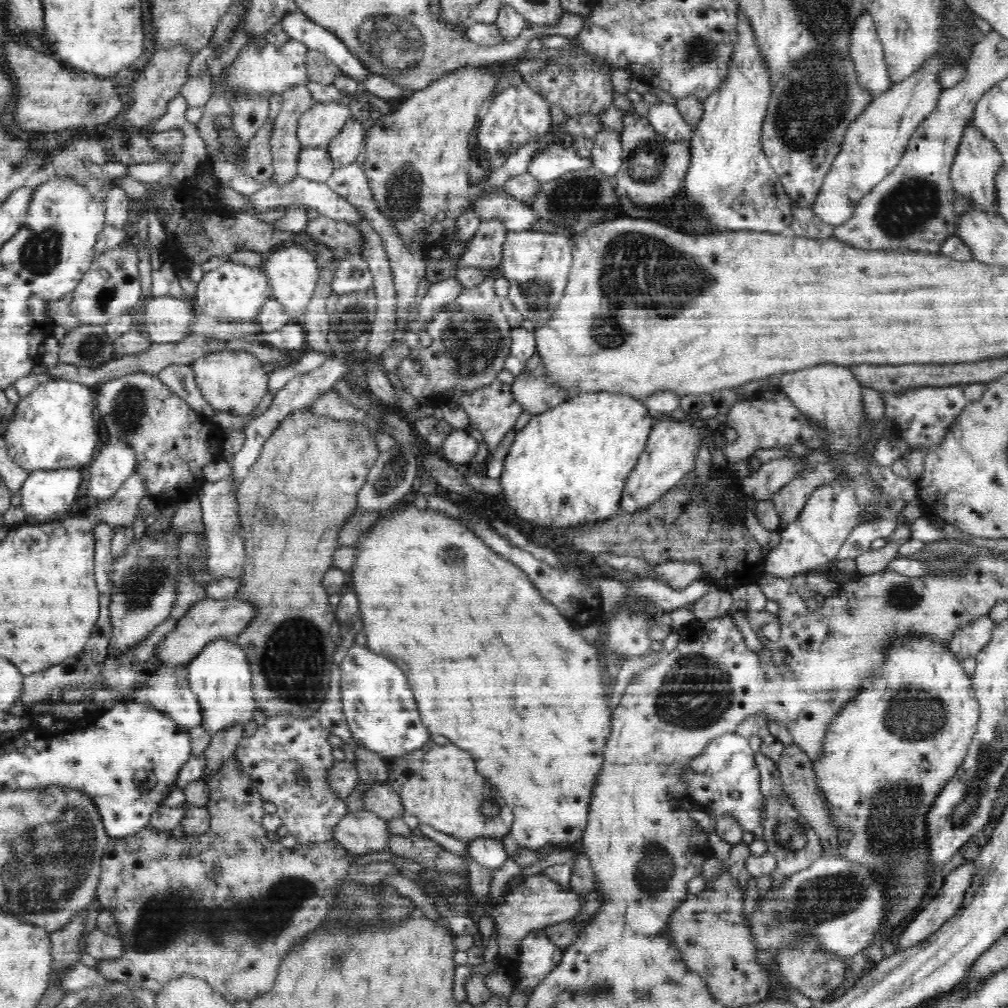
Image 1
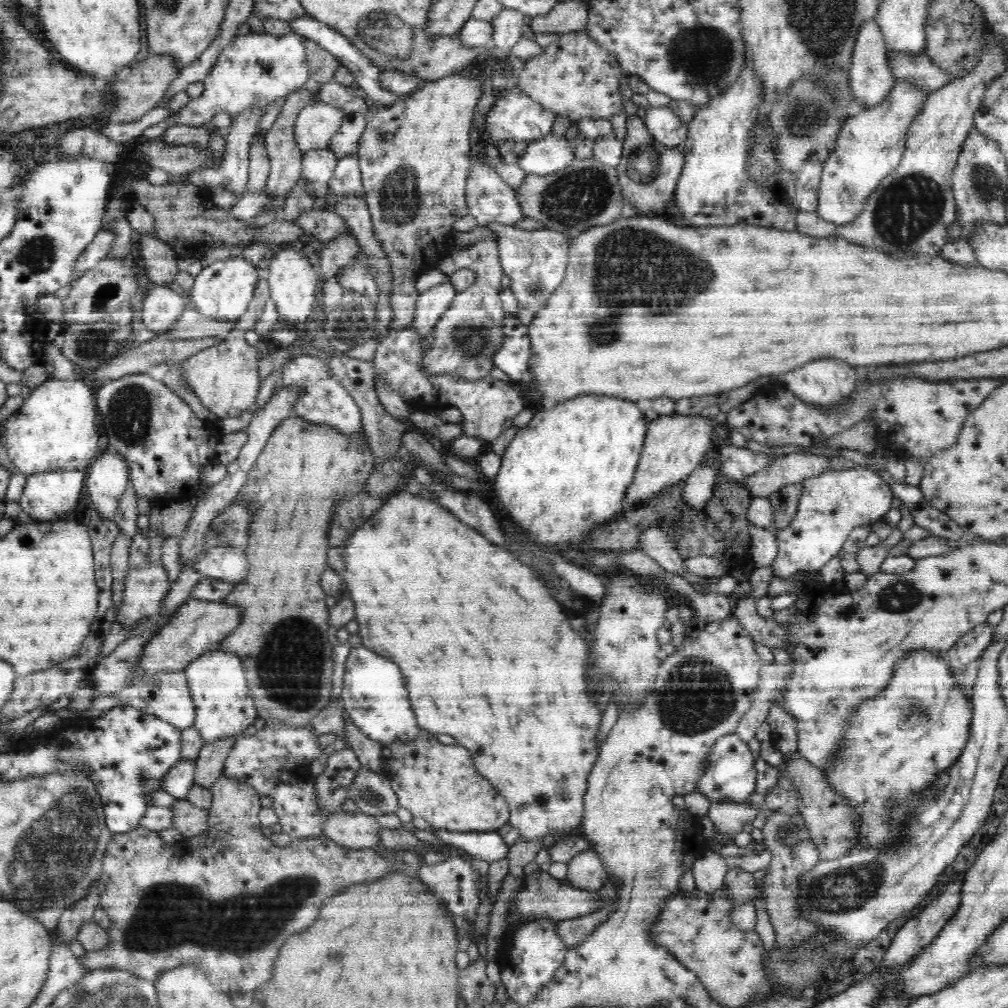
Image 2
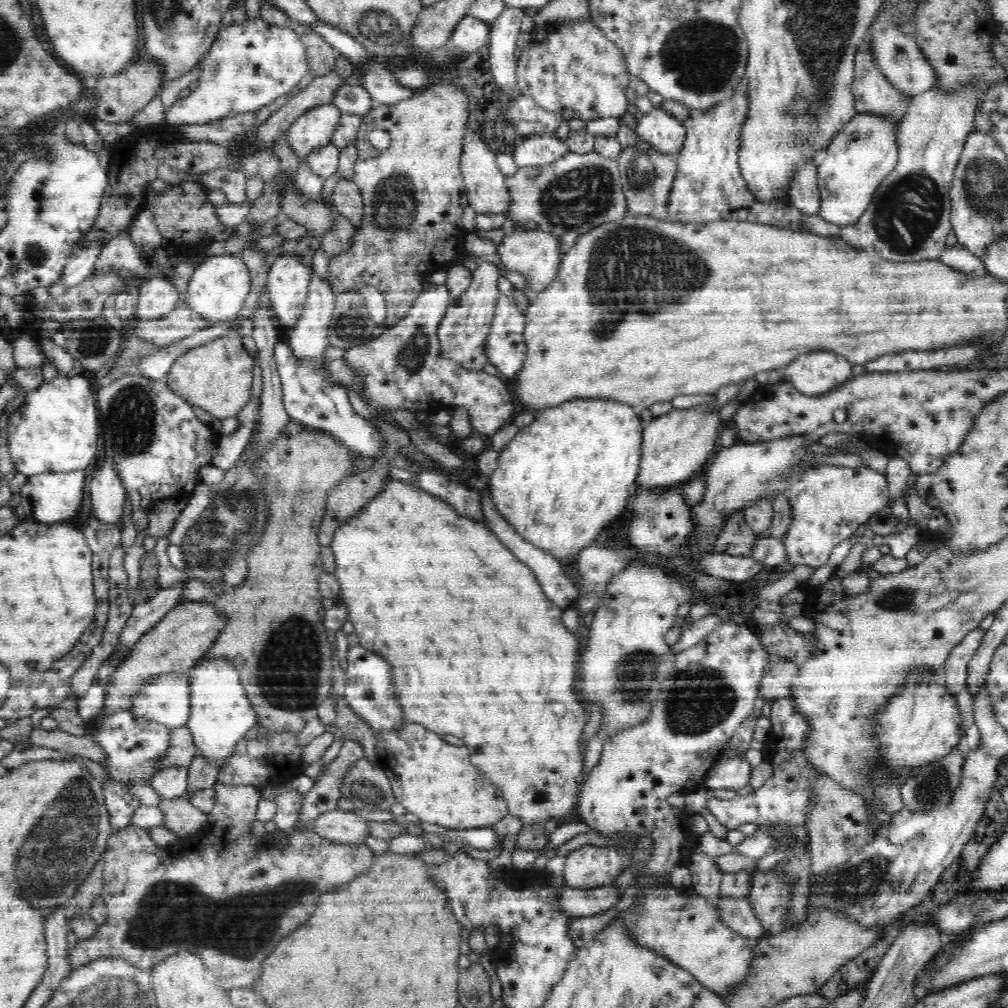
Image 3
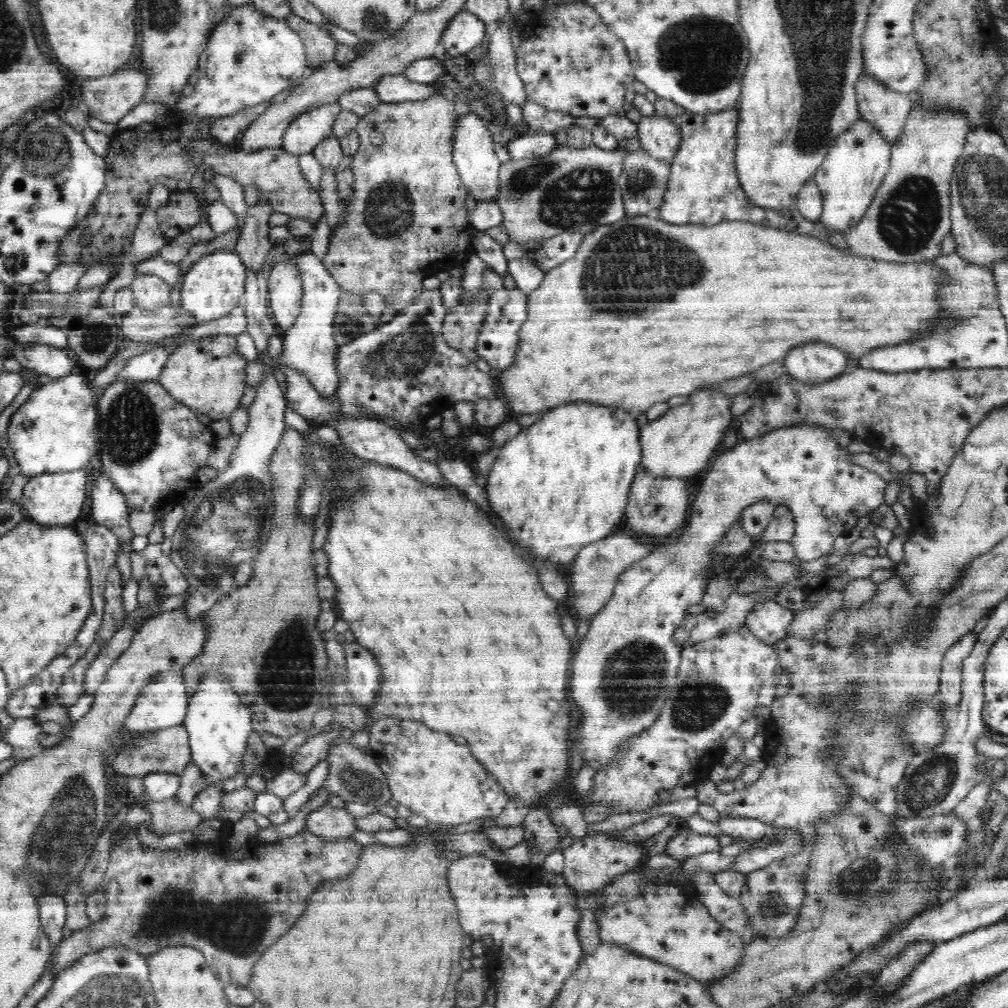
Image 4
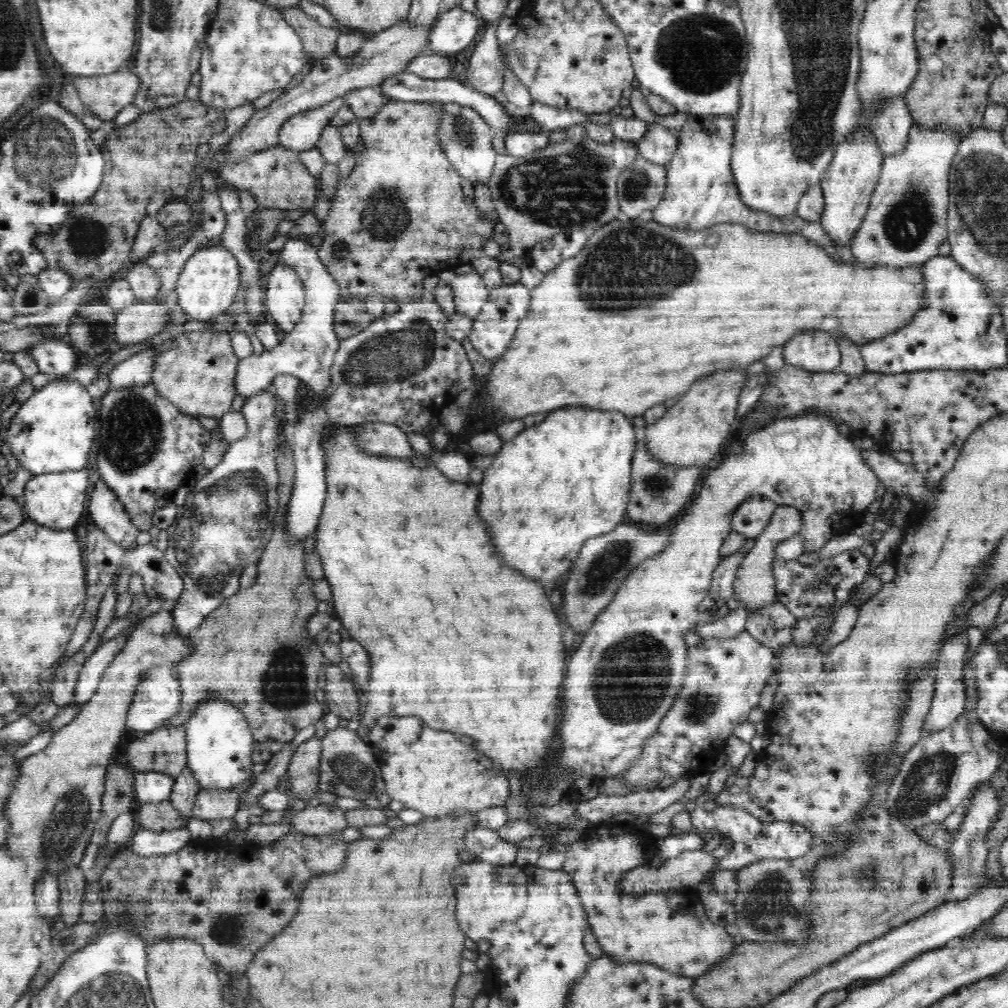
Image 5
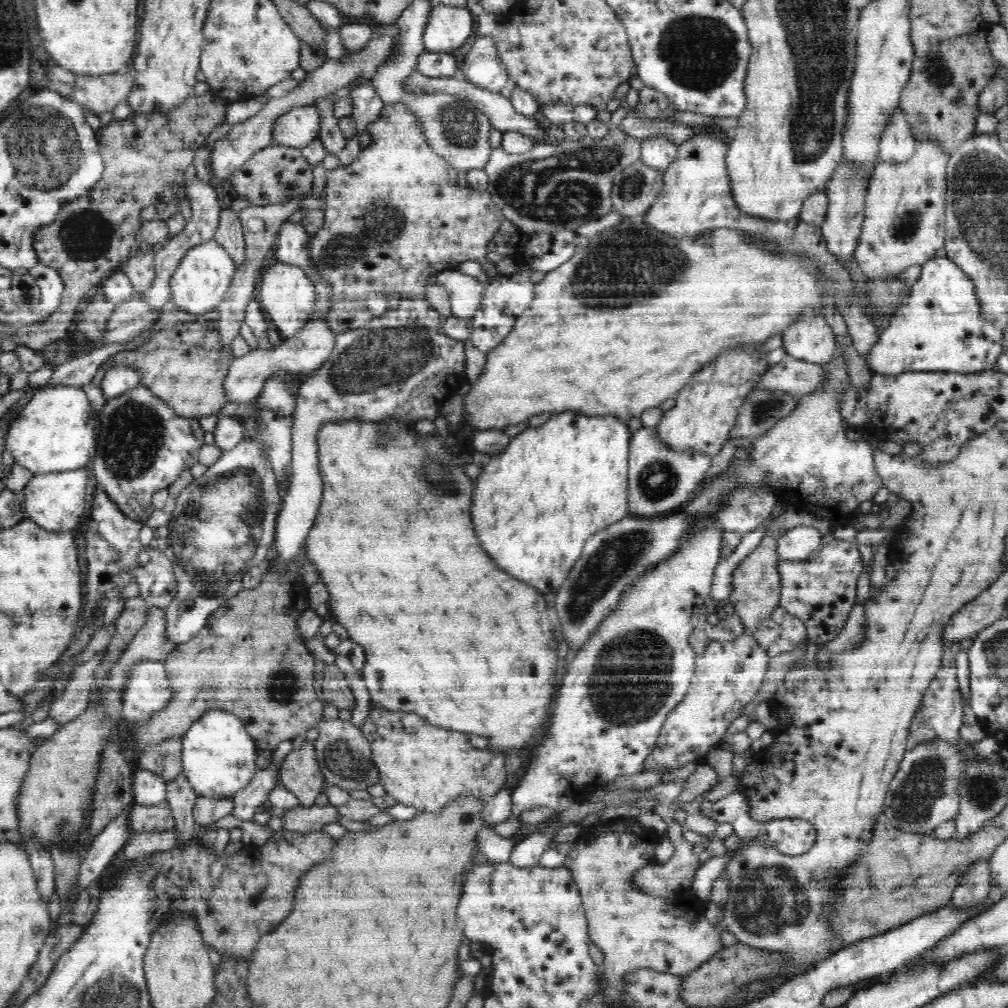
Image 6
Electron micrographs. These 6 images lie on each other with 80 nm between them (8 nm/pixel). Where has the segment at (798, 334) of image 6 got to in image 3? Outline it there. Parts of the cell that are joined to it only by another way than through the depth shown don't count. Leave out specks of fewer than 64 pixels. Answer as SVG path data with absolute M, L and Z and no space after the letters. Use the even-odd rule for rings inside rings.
M812 352L796 358L784 369L783 380L805 397L826 397L850 382L853 364L840 354Z

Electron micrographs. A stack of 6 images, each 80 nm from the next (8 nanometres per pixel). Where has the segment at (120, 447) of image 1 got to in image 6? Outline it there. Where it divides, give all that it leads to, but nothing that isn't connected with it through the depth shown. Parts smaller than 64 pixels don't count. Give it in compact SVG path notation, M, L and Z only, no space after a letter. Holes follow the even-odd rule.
M99 485L94 493L90 516L98 523L100 537L117 554L117 565L122 568L138 566L138 556L143 552L139 534L144 524L128 518Z

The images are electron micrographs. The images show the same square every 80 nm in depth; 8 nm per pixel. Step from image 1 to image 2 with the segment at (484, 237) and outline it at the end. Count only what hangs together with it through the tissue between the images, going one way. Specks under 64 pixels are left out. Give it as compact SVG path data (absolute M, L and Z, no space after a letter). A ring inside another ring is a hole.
M486 238L477 241L474 244L462 248L460 251L449 251L444 256L436 268L440 269L446 275L450 275L460 269L470 269L475 272L476 280L466 290L455 294L451 305L440 315L440 320L432 330L432 342L430 350L426 350L424 360L422 360L422 369L432 375L441 375L442 373L456 373L462 379L478 380L484 376L490 375L490 370L495 367L494 356L503 344L503 324L505 312L500 302L500 279L504 276L499 259L499 248L497 238Z

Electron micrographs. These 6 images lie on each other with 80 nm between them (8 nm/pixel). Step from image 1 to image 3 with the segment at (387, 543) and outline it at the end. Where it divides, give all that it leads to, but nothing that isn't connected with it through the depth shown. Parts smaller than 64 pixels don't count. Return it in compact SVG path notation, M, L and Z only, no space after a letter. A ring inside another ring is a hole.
M388 477L384 480L383 489L379 491L375 498L367 505L364 505L359 513L347 518L347 520L350 520L350 522L344 521L339 526L338 530L334 532L334 538L332 538L332 543L329 546L335 558L334 574L341 586L339 594L347 608L348 620L354 625L353 631L356 632L360 645L366 648L366 650L376 652L377 655L380 654L383 659L386 659L391 663L391 666L394 667L395 678L397 678L396 697L398 697L398 701L402 703L402 709L404 713L406 713L407 722L409 724L421 724L424 728L439 735L452 734L453 736L462 738L464 744L466 744L466 748L472 752L472 764L478 766L480 772L490 774L490 776L486 776L486 778L488 778L490 782L494 782L501 791L502 796L506 799L506 804L510 806L510 808L508 808L509 813L518 816L524 824L538 824L538 822L544 822L544 820L550 820L550 818L554 818L554 820L558 820L558 822L564 822L566 818L570 818L570 816L576 812L576 806L579 806L578 786L582 784L582 760L584 760L584 758L582 758L582 754L580 754L580 746L578 746L578 744L580 744L580 736L582 736L584 724L586 724L586 720L588 720L588 714L586 714L582 702L580 702L580 696L578 696L576 690L574 690L574 682L576 682L576 678L580 676L580 674L576 674L576 662L578 662L578 654L580 654L580 642L578 642L578 638L574 636L574 633L570 634L570 632L568 632L568 629L566 629L566 626L562 622L561 616L563 609L558 608L555 602L547 598L533 570L528 565L524 564L524 562L520 561L508 547L502 544L497 536L489 530L484 521L460 515L450 503L422 490L420 487L414 487L414 485L404 483L402 480L394 480ZM554 702L560 702L566 712L560 714L560 716L556 716L556 714L552 712L552 704L554 704Z

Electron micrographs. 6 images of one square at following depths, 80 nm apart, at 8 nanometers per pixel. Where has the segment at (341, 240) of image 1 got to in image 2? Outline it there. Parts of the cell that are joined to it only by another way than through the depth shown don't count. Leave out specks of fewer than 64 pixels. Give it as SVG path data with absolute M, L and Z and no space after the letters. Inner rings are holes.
M326 209L308 210L298 216L297 223L323 243L336 238L340 233L351 233L351 228L341 216Z

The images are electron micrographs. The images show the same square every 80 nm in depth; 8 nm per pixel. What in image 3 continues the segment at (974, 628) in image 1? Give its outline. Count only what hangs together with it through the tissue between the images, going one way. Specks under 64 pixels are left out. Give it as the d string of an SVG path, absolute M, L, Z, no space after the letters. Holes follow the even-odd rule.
M978 628L970 631L951 651L946 659L943 669L945 678L951 690L958 690L966 683L967 664L984 636L985 630Z

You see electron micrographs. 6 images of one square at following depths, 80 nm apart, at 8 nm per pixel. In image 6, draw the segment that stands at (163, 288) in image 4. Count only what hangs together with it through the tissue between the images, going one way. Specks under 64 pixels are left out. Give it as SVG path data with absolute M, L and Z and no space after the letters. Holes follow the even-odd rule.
M135 249L132 258L124 263L123 271L128 275L133 289L141 297L155 280L154 253Z

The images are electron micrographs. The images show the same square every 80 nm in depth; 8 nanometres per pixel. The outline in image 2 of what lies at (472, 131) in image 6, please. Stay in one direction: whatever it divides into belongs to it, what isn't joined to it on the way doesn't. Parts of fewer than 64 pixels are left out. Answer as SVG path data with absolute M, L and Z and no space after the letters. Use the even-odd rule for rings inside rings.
M472 156L470 162L472 164L469 166L465 191L469 214L476 218L477 226L484 226L489 222L500 222L504 226L512 225L527 218L527 216L523 216L515 190L504 182L492 165L484 163L484 159L478 156Z

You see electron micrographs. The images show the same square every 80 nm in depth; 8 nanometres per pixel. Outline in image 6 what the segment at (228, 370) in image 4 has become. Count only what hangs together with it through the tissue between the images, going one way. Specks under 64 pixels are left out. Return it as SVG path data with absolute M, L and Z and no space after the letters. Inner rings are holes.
M186 321L166 326L135 350L115 352L102 364L106 366L131 366L139 372L139 384L148 387L156 397L166 402L184 418L220 415L228 402L226 376L234 356L227 353L222 338L216 330L208 330L198 321Z

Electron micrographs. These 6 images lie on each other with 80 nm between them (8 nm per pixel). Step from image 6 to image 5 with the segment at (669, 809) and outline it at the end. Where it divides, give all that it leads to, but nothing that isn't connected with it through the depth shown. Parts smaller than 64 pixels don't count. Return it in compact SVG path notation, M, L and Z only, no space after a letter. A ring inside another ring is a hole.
M702 849L685 850L677 857L667 859L658 868L639 866L624 874L623 882L619 887L625 894L638 895L649 891L678 891L688 888L696 888L704 879L708 871L712 871L717 865L717 860L710 855L711 852L704 852Z

